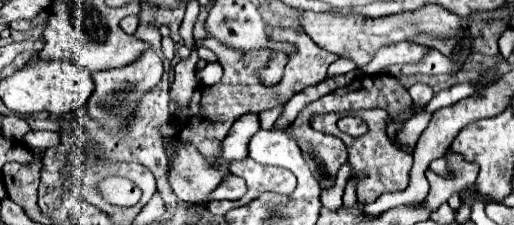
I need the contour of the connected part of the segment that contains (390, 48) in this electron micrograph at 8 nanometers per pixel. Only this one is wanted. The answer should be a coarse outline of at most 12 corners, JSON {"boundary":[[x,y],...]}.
{"boundary":[[400,42],[382,47],[358,74],[380,74],[394,64],[418,64],[428,46]]}

